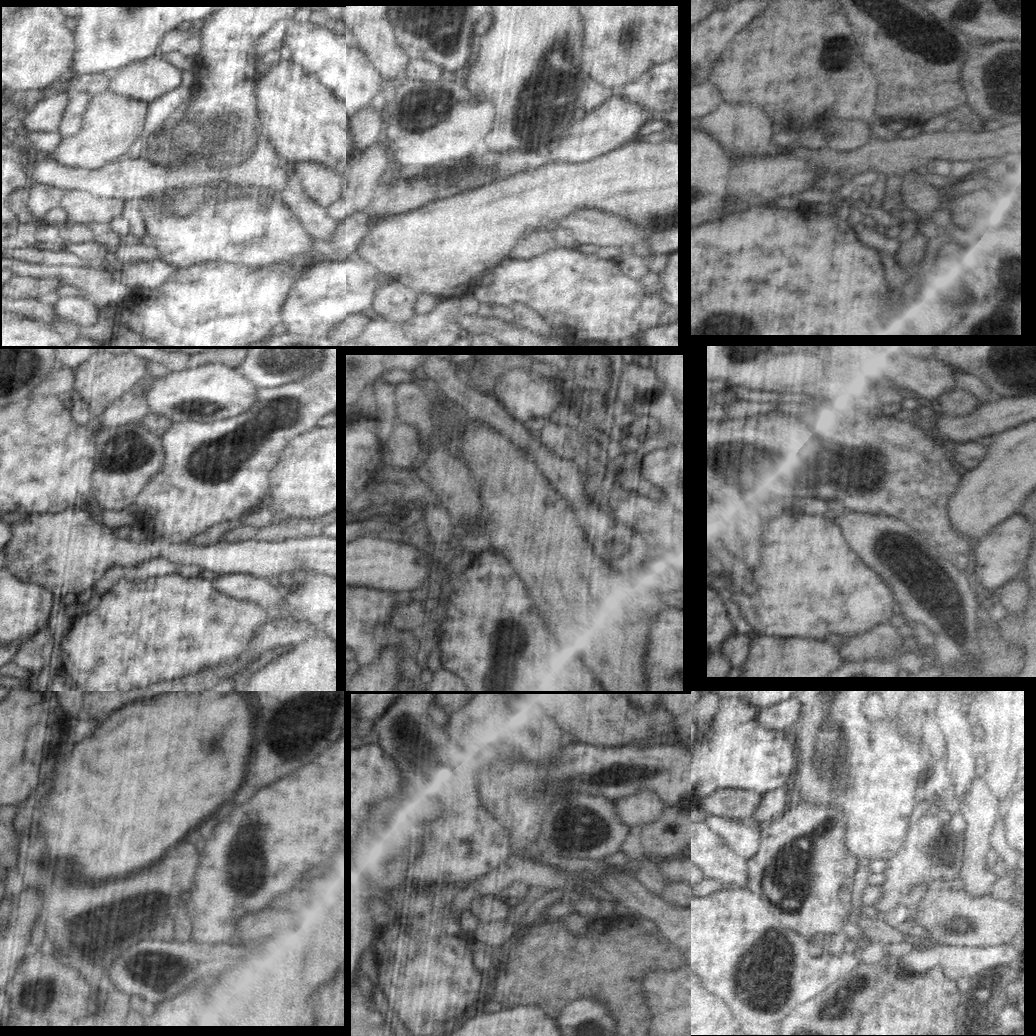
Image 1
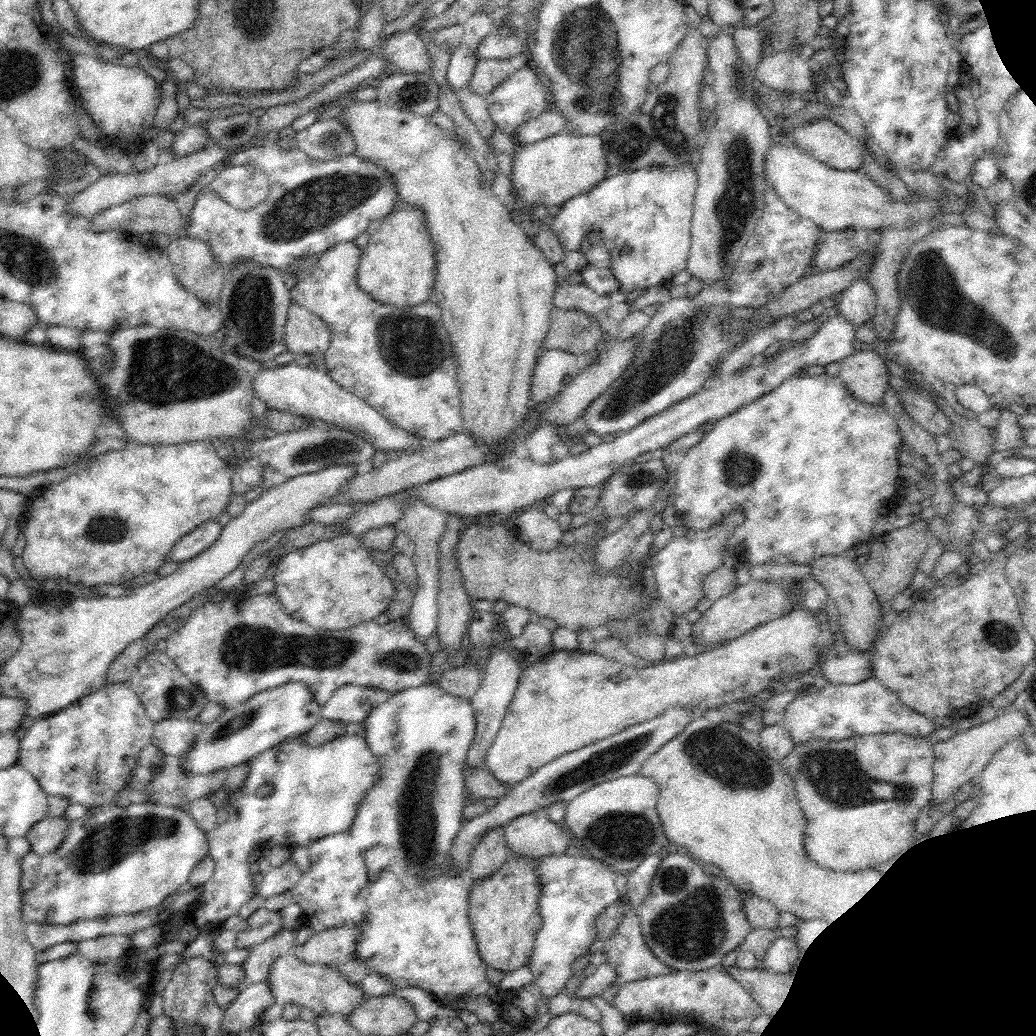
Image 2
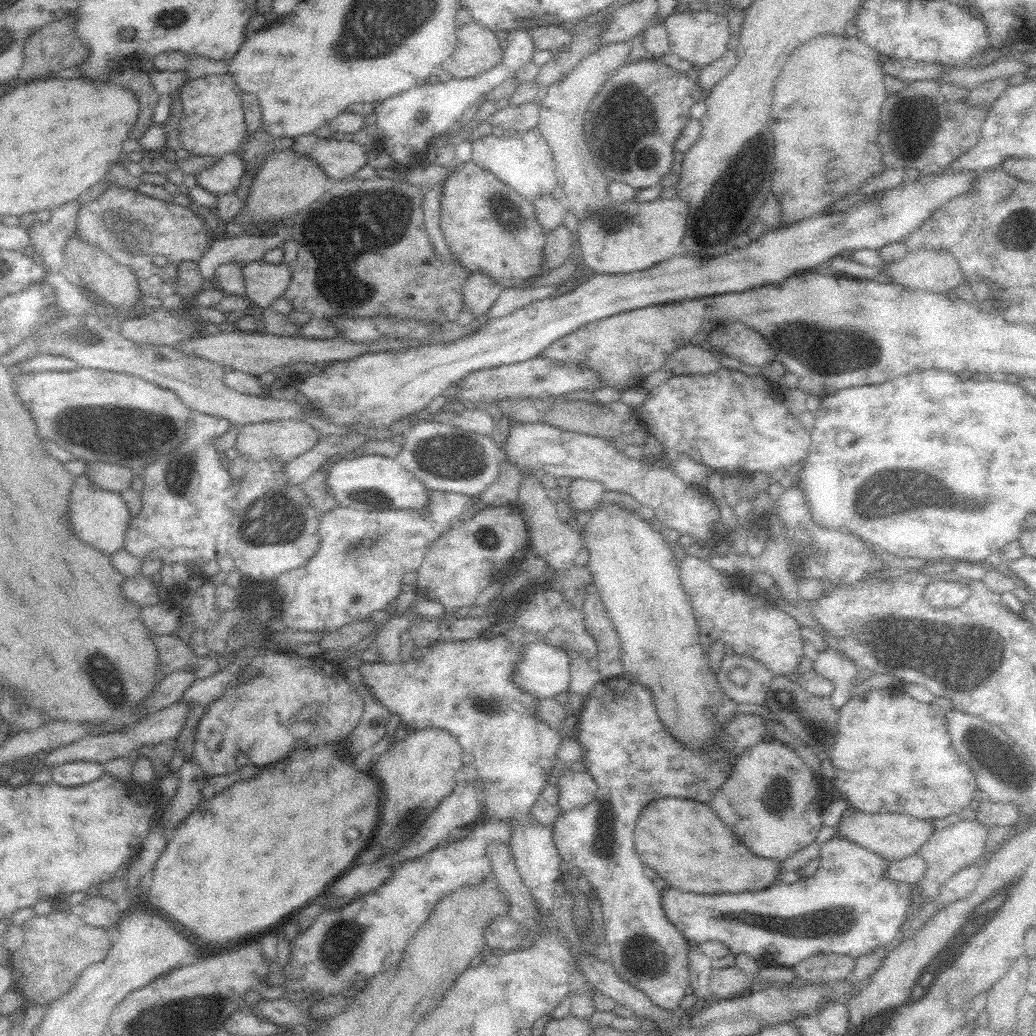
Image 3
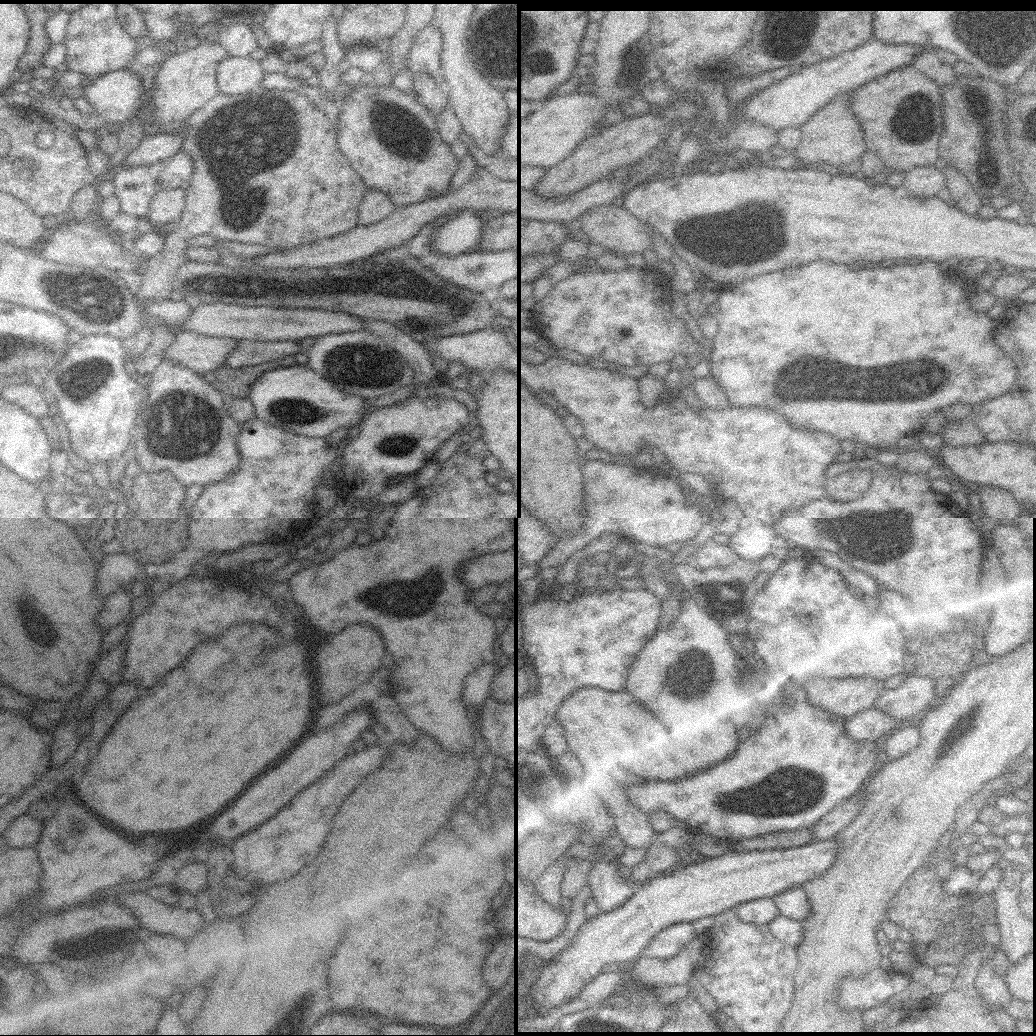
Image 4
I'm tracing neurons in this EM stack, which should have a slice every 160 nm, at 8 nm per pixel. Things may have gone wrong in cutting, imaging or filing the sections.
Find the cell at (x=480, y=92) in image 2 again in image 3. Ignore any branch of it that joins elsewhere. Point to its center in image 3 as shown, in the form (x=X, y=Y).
(x=823, y=968)

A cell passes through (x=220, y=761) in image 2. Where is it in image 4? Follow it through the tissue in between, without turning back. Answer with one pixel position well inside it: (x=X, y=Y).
(x=301, y=401)

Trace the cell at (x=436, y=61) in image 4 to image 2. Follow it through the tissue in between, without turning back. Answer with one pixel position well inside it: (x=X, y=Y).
(x=574, y=890)

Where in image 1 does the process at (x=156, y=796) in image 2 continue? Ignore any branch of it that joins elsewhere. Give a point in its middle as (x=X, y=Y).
(x=106, y=376)

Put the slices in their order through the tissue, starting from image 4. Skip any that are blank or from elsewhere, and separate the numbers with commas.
4, 3, 1, 2

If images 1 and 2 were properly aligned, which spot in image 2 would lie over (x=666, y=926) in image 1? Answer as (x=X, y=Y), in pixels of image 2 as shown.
(x=355, y=16)

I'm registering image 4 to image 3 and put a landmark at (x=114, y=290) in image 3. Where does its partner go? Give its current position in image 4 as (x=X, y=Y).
(x=4, y=217)

